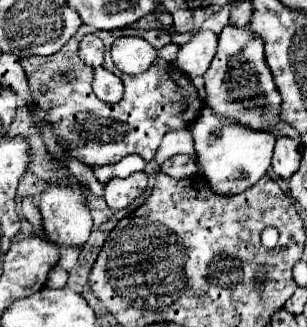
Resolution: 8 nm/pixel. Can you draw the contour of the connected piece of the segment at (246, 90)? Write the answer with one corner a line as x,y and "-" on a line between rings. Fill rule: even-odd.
227,24
219,34
217,54
211,60
205,78
205,106
217,116
229,118
251,130
269,132
269,126
277,124
281,118
281,94
273,82
273,74
267,68
263,38
255,36
249,26

